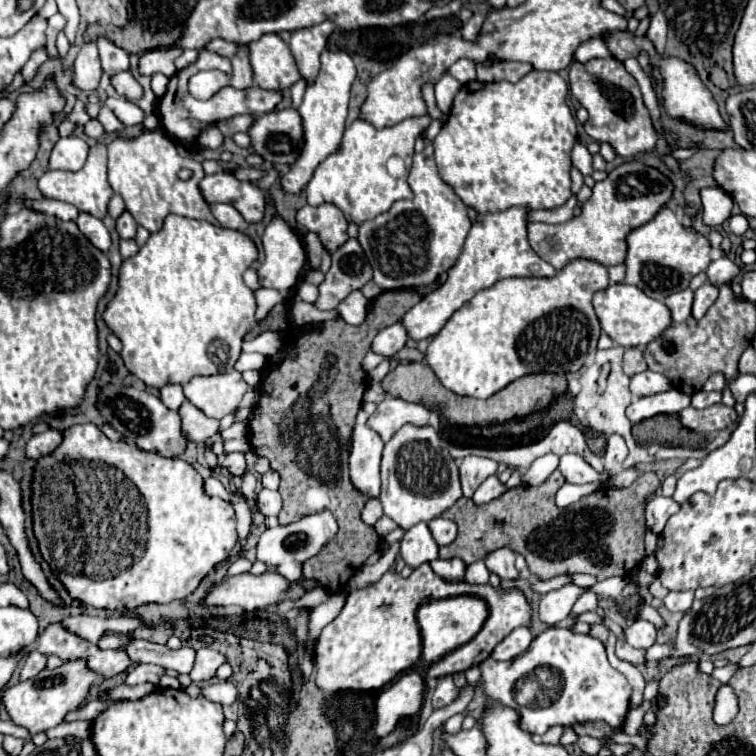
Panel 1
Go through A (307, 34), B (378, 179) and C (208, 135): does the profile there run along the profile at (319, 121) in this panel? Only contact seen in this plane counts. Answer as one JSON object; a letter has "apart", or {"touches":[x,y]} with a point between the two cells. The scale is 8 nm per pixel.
{"A":{"touches":[319,67]},"B":{"touches":[326,158]},"C":"apart"}

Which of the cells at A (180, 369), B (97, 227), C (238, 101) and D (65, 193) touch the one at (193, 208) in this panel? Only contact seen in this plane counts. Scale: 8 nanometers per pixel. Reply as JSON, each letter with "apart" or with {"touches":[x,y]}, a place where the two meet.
{"A":{"touches":[184,216]},"B":"apart","C":{"touches":[168,135]},"D":{"touches":[106,169]}}

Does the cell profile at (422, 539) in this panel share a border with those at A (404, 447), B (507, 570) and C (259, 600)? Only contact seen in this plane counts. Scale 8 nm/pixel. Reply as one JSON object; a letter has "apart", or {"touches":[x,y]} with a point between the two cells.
{"A":{"touches":[416,523]},"B":"apart","C":"apart"}

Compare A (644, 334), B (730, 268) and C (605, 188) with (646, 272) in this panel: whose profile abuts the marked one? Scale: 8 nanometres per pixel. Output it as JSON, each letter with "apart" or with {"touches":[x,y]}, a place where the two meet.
{"A":{"touches":[643,292]},"B":{"touches":[708,263]},"C":{"touches":[635,228]}}

